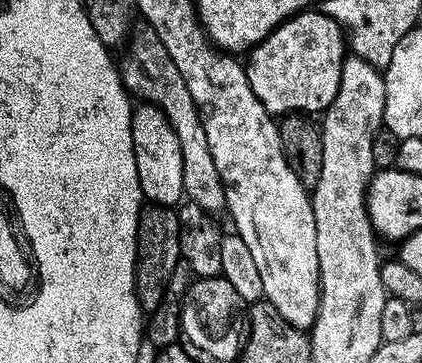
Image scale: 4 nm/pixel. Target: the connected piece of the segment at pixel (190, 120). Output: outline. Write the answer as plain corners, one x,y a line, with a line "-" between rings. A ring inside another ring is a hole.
148,27
142,30
142,33
132,34
133,46
129,49
129,62
125,66
122,64
119,69
125,91
134,98
142,97
149,101
145,103
165,112
169,126
179,139
179,151
183,155
184,196
190,197
188,200
206,213
217,215
220,209
222,212
226,208
225,185
215,167
215,159
211,159
211,147
207,147
207,131
203,131
195,99
191,99
187,83
183,83
183,75
179,75
179,67
175,67
175,63
167,55
159,35

